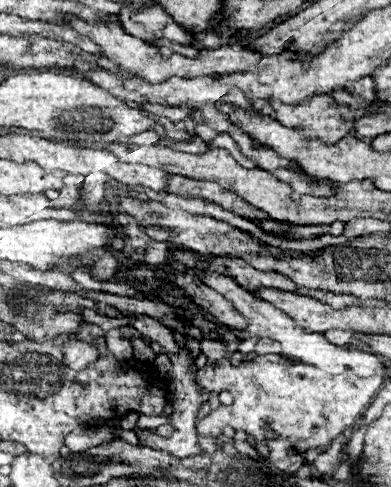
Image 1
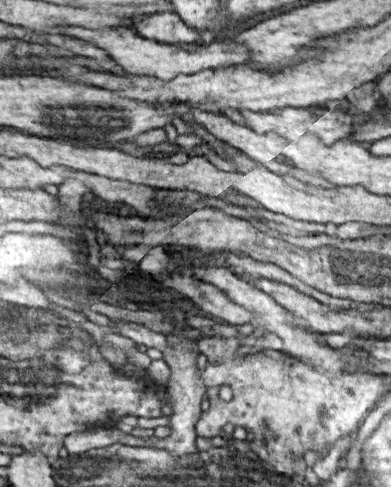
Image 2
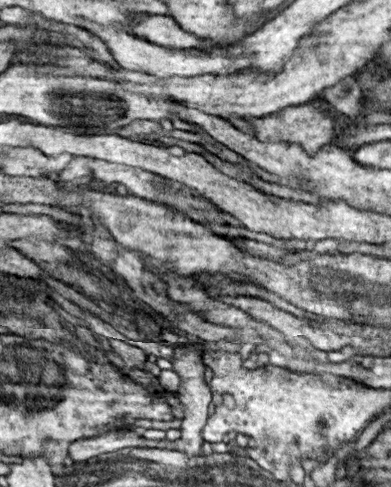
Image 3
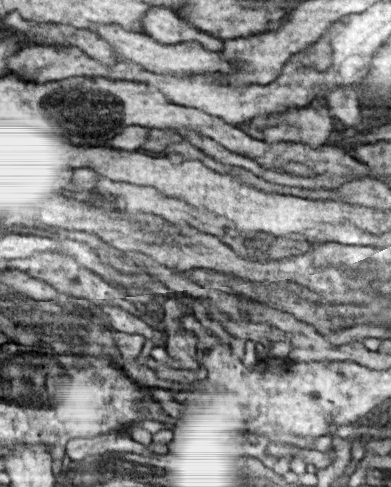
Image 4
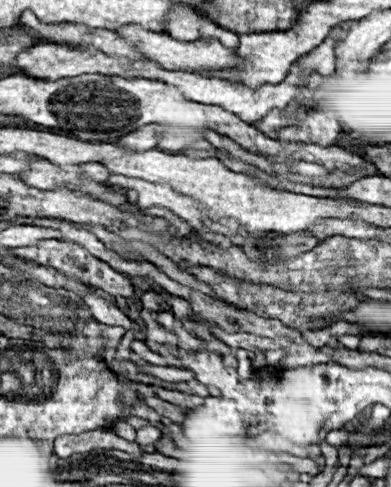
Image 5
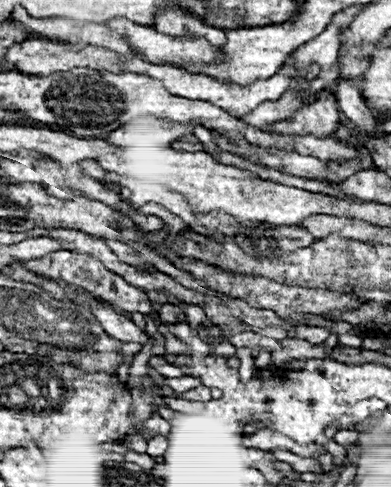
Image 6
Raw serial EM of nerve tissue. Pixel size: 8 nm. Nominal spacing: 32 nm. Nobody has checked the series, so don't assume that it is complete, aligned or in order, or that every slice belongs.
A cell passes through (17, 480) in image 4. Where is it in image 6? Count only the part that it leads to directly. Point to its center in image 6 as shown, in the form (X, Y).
(24, 468)

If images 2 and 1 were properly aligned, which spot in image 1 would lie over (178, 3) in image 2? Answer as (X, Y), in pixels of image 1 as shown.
(171, 5)

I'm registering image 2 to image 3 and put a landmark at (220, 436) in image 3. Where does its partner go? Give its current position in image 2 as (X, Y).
(216, 430)

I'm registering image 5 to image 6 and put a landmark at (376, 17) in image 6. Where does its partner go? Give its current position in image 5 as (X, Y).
(370, 32)

